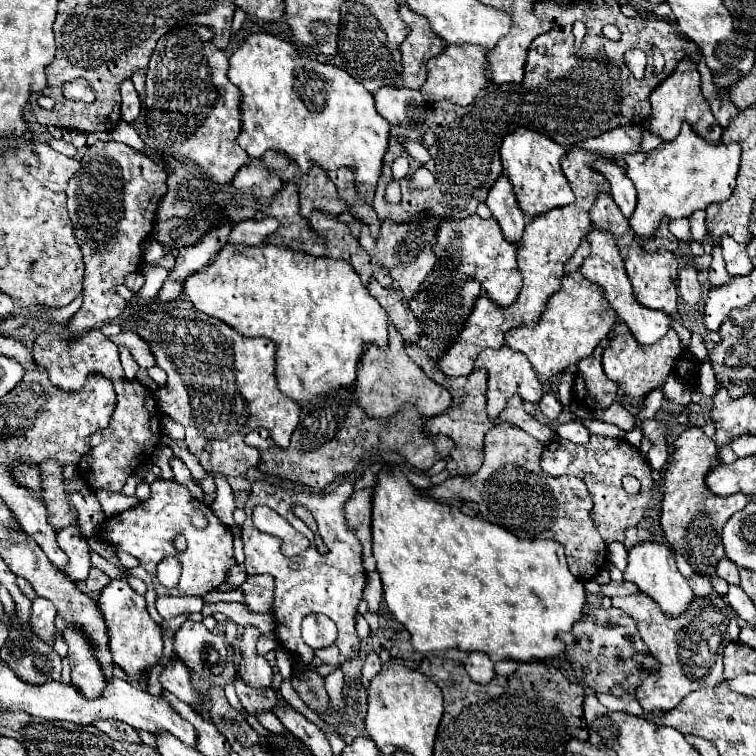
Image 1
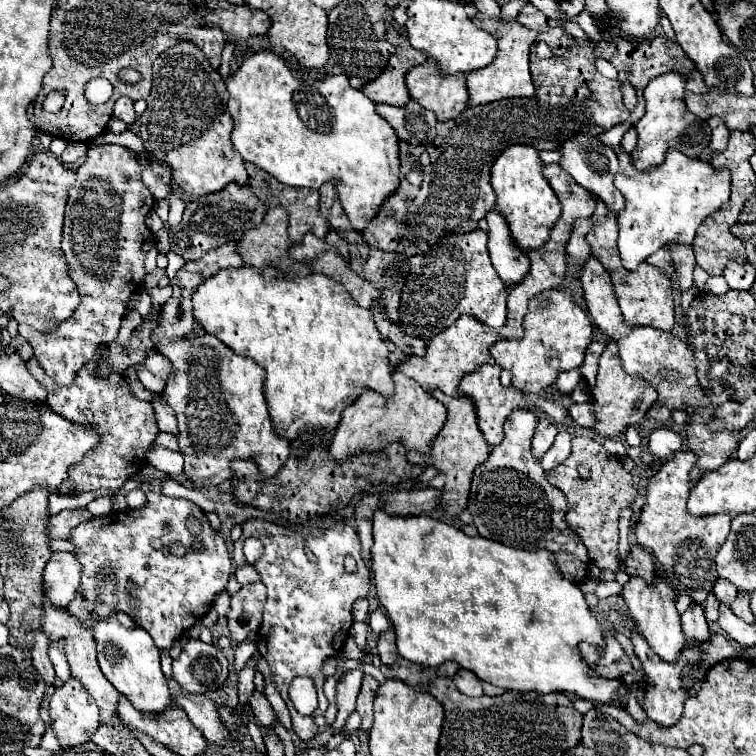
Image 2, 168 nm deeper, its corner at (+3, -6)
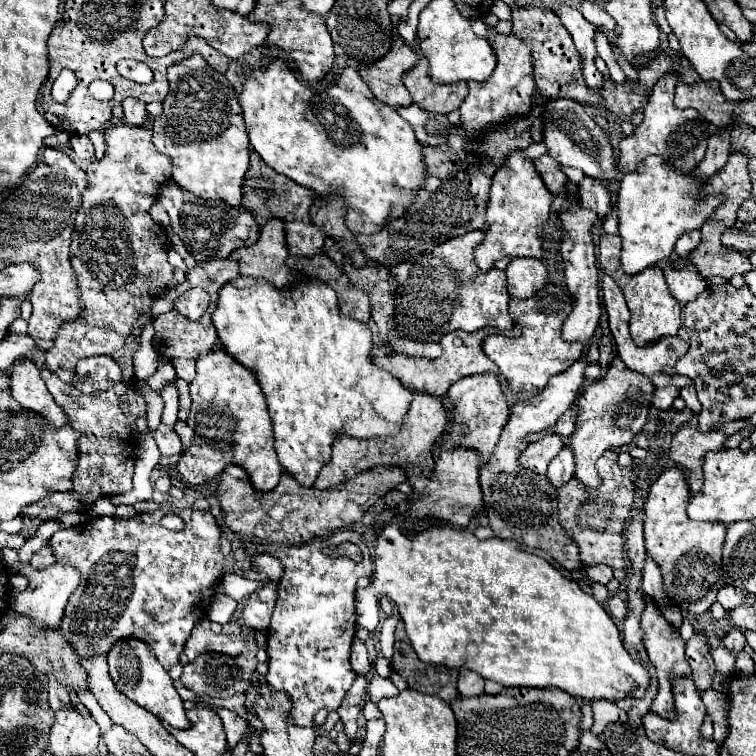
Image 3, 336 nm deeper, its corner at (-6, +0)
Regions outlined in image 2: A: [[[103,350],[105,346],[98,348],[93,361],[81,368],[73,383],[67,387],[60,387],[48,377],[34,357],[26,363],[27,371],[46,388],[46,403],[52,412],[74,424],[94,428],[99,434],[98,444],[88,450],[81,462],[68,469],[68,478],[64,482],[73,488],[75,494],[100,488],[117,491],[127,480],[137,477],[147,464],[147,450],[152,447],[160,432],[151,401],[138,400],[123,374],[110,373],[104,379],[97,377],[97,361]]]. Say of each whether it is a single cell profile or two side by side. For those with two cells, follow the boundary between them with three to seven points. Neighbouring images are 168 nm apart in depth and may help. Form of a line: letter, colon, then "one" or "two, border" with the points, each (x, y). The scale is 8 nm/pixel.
A: one

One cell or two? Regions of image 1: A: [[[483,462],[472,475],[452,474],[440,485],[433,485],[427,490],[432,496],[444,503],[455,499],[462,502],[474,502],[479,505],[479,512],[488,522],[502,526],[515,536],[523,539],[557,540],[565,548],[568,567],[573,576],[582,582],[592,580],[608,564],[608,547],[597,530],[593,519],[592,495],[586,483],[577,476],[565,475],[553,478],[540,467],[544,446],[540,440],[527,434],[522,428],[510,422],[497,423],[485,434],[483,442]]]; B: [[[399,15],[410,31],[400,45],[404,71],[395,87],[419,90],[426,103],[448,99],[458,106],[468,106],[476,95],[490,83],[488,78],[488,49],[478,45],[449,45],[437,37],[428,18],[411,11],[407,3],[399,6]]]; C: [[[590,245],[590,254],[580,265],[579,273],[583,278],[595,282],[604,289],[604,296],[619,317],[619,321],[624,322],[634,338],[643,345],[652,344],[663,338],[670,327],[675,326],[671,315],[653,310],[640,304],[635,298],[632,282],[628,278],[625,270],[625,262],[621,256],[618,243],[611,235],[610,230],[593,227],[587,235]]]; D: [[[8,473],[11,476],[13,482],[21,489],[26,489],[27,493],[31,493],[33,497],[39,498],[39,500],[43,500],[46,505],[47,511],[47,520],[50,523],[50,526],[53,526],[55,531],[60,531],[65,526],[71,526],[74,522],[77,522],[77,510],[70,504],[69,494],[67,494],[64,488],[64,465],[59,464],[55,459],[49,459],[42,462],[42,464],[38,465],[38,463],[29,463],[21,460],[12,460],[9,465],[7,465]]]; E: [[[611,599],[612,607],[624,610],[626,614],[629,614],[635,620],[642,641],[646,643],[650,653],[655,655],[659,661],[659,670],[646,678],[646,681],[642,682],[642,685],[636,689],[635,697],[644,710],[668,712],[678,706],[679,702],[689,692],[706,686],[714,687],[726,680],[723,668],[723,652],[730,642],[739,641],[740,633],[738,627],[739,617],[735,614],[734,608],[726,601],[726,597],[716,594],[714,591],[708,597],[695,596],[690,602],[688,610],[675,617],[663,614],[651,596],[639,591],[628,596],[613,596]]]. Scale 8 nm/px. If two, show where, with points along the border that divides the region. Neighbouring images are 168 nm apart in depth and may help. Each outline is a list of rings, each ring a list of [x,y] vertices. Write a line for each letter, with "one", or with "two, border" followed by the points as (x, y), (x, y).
A: one
B: two, border (448, 44), (425, 63), (427, 74), (419, 89)
C: one
D: two, border (40, 465), (41, 482), (42, 499)
E: one

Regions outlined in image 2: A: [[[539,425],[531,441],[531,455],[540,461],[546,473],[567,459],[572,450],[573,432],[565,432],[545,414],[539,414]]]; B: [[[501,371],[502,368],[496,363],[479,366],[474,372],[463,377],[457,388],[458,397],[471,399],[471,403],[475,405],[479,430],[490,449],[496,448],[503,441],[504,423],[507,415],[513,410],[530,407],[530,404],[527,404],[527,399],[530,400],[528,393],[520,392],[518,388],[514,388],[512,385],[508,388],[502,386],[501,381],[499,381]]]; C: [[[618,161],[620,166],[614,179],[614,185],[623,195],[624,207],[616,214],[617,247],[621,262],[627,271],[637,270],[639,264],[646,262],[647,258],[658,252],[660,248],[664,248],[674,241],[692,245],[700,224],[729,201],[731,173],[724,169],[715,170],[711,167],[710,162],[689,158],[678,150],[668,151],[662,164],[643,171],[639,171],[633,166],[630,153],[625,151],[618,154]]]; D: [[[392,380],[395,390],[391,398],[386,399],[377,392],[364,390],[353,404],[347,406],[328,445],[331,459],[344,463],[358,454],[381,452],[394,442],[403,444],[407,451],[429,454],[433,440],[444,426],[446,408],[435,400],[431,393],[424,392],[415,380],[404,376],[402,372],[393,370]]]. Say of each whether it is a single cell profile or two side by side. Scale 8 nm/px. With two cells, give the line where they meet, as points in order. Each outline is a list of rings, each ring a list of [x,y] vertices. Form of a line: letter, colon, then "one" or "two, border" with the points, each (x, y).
A: two, border (559, 428), (552, 444), (540, 460)
B: one
C: one
D: one

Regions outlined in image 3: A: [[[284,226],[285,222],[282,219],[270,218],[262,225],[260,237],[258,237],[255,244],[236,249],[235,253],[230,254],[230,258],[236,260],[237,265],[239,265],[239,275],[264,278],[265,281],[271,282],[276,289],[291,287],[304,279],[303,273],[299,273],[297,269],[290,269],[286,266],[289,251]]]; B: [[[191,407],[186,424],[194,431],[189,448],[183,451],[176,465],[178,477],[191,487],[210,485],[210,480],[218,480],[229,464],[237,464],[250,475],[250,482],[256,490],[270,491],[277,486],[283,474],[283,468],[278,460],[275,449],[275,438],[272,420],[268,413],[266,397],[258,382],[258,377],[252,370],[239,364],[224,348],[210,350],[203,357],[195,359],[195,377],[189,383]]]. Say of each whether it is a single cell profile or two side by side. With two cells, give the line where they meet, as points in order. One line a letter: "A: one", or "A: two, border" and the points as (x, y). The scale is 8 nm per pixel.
A: one
B: one

